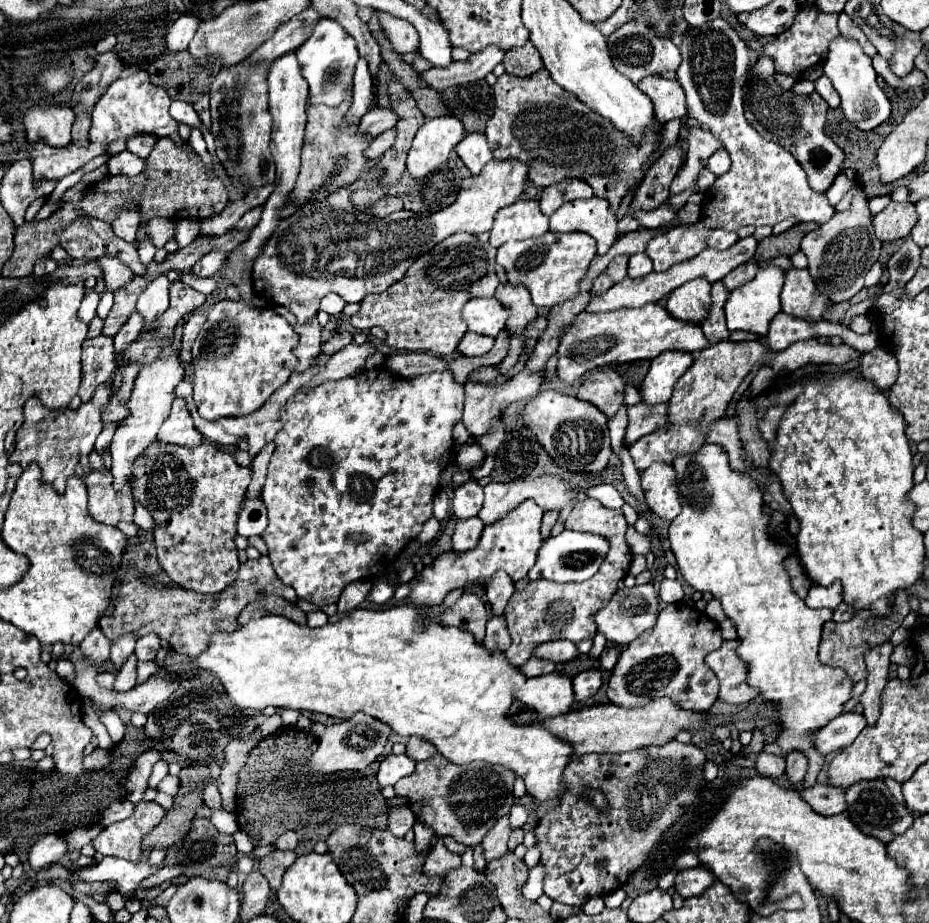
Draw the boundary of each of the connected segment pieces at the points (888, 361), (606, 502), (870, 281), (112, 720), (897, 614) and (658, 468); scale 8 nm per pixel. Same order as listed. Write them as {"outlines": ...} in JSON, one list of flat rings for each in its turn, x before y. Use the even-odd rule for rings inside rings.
{"outlines":[[[875,347,861,357,861,371,867,381,873,381,879,389,889,391,897,379,899,367,893,351,887,347]],[[595,485,591,489,583,489,591,499,597,499,603,507,607,509,621,509,623,507,623,497,613,485]],[[877,261,877,263,869,269,869,273,867,273,867,277,865,277,865,287,879,285,879,283,883,281,883,277,885,277,885,267,883,267,883,263]],[[93,703,93,707,95,707,95,711,97,711,101,723,109,729,109,735,111,735,113,743,119,743,119,741,123,739,123,735,125,735,125,725,123,725,123,721,119,719,119,715,117,715,115,711,103,713,103,711,99,711,99,707,97,707,95,703]],[[899,591,895,595,895,605,893,605,893,613,889,617,873,617,871,613,867,611,861,611,857,613,853,619,845,621,845,623,835,623,835,621,829,621,825,627,823,627,823,639,821,639,821,651,819,651,819,659,821,663,825,665,831,665,831,667,841,667,847,671,847,675,857,683,861,679,867,677,867,669,865,669,865,653,869,651,869,647,875,647,879,643,885,643,889,641,889,637,893,635,895,629,901,627,903,619,911,613,911,607,909,607,909,593,907,591]],[[653,463,641,473,641,487,647,507,661,519,673,521,681,513,681,501,675,485,675,469,667,463]]]}

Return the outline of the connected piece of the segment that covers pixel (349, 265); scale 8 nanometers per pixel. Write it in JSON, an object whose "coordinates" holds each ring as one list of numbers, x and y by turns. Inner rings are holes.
{"coordinates":[[489,161,485,169,479,175,463,179,461,191,453,205,435,211,435,213,413,213,413,211,395,211,387,215,385,219,371,217,367,213,361,213,357,209,349,209,347,201,347,189,339,189,337,193,329,195,321,203,311,203,301,209,297,209,293,215,283,219,273,233,273,237,267,241,263,253,259,255,255,269,253,269,253,289,259,297,269,299,275,305,287,307,297,321,303,325,311,321,317,311,319,303,327,293,341,295,347,303,361,303,365,295,369,293,383,293,389,285,395,281,401,281,405,277,409,265,421,255,433,249,433,245,441,243,449,235,455,233,471,233,479,235,491,229,495,213,519,199,523,193,523,185,527,181,527,167,521,161]]}

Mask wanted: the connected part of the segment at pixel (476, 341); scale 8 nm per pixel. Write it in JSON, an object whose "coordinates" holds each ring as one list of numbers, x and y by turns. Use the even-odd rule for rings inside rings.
{"coordinates":[[469,331,469,333,465,333,465,337,457,345,457,349,465,357,481,357,487,351,491,351,493,343,495,343,493,337,485,337,485,335,477,335,477,333]]}

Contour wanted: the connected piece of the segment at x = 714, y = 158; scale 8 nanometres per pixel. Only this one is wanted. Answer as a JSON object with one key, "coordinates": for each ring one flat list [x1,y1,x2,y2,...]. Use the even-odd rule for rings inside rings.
{"coordinates":[[725,149,715,151,715,153,709,157,707,167,709,167,709,169,715,173,715,175,727,173,727,171,729,171,729,153,725,153]]}

